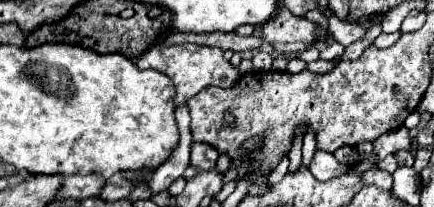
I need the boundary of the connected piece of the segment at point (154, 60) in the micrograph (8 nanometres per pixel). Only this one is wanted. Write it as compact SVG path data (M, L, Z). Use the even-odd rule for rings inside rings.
M180 44L180 46L152 46L148 52L144 52L136 66L140 70L158 70L172 78L176 84L176 98L174 104L186 104L192 96L196 96L202 88L208 86L218 86L218 88L230 88L240 76L240 72L222 56L224 52L220 48L210 48L210 46L198 46L198 44Z

